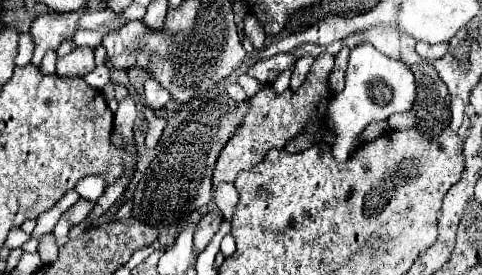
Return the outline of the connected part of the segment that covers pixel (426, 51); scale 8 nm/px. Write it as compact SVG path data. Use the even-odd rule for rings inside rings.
M416 43L416 51L424 59L440 59L440 57L446 55L448 45L418 45Z

